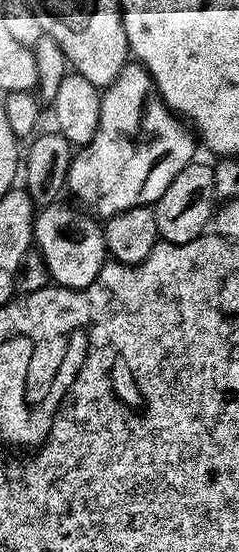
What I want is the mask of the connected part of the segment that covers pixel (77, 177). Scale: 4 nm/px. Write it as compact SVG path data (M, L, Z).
M134 60L128 61L127 65L123 66L117 80L106 87L102 95L101 120L97 124L97 132L91 143L74 155L66 189L76 198L74 199L76 203L84 202L79 204L86 207L92 215L106 220L129 208L151 206L155 203L165 192L165 188L173 184L173 176L177 176L177 172L191 165L196 157L197 138L185 125L184 119L170 110L160 98L150 72Z

